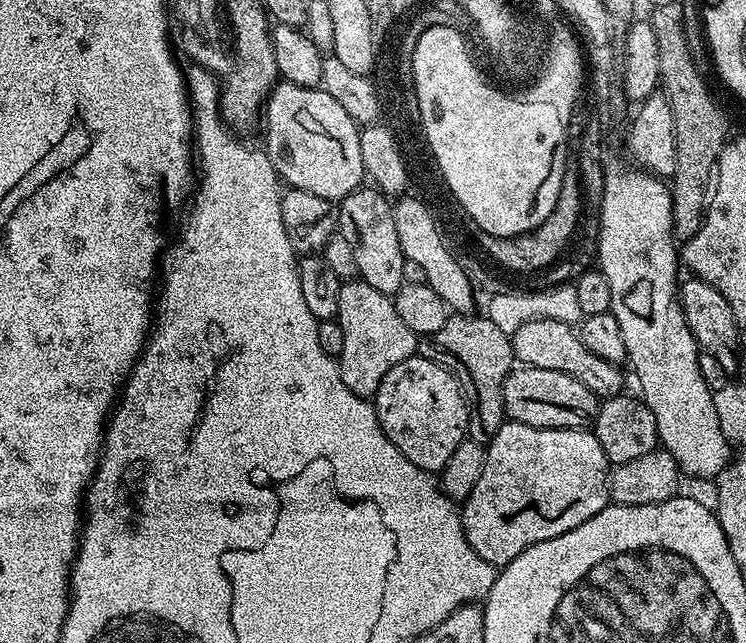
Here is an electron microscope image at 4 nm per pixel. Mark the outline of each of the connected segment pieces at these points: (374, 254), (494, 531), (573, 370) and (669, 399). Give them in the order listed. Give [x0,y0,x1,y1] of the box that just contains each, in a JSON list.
[[338,186,406,297],[462,420,610,564],[510,320,625,398],[598,166,730,478]]

